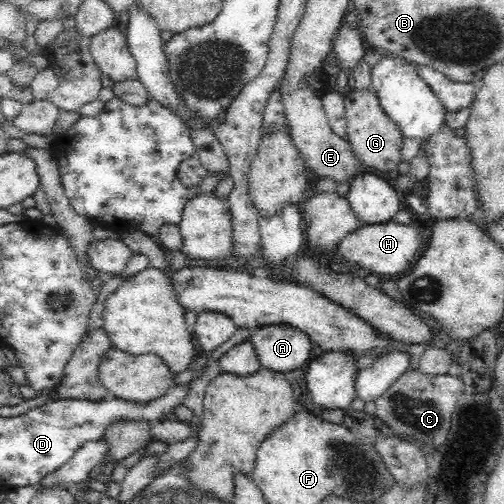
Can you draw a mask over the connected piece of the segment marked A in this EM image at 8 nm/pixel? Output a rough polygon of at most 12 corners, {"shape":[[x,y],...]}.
{"shape":[[288,324],[248,340],[262,369],[286,373],[311,361],[312,342]]}

